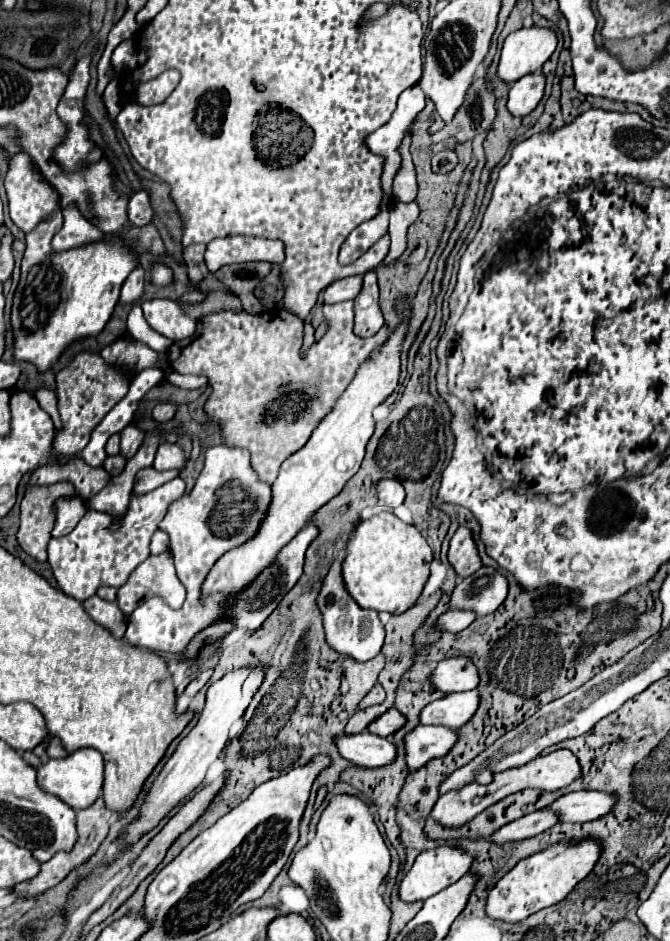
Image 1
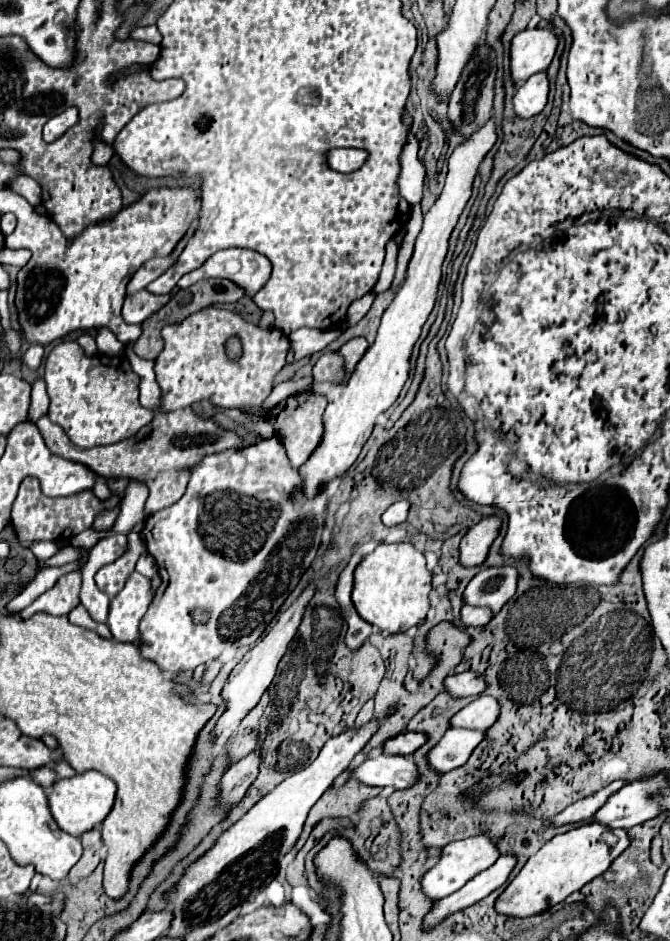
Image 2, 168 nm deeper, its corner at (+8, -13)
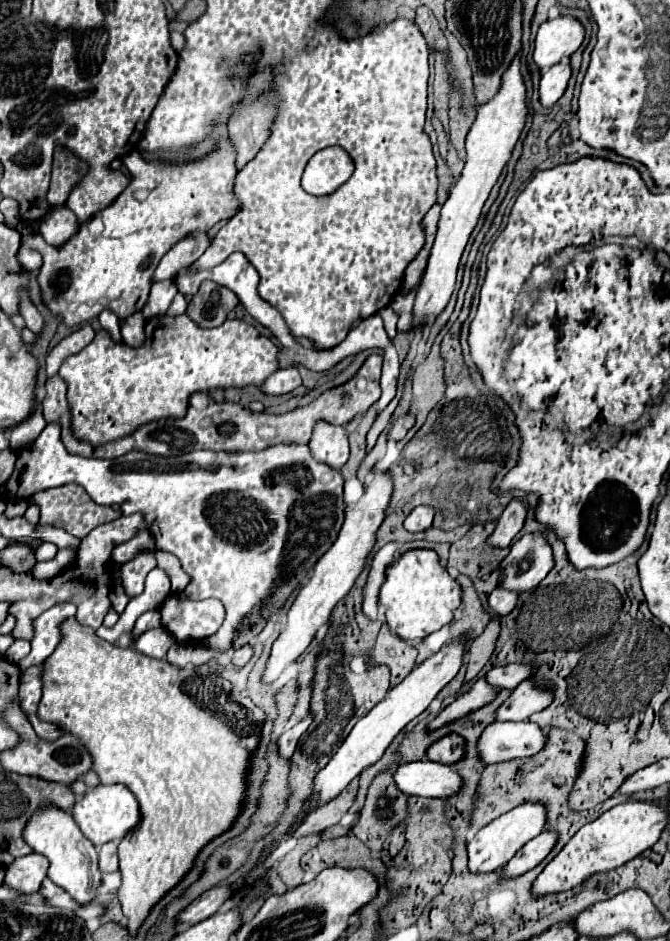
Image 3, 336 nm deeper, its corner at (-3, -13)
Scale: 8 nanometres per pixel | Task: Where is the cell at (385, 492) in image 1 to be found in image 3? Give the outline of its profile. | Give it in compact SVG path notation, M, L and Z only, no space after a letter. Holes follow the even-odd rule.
M421 505L421 507L415 507L415 509L407 515L407 519L405 519L405 529L417 533L417 531L429 529L431 523L433 523L433 509L427 507L427 505Z

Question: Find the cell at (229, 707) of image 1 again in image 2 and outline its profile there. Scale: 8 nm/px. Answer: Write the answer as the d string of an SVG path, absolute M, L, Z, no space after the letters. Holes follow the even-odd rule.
M308 583L308 587L300 593L300 597L284 611L278 615L278 623L244 655L244 659L234 667L234 671L230 673L228 677L228 683L222 691L222 697L226 701L226 713L222 715L218 727L216 727L216 733L222 733L224 729L232 727L232 725L238 725L244 715L260 701L262 693L268 689L268 685L272 683L274 675L276 675L276 669L278 669L278 663L280 659L286 655L286 651L290 649L290 643L294 641L296 633L298 633L298 625L302 623L302 617L304 617L304 611L306 611L306 605L310 603L312 595L314 595L314 589L316 585L314 583Z

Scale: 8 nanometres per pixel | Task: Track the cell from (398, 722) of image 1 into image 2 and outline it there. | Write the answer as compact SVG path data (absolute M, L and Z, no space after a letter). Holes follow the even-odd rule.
M404 731L398 737L392 737L384 743L384 753L392 753L392 755L412 755L414 751L418 751L424 743L428 741L428 737L424 737L424 733L410 733Z

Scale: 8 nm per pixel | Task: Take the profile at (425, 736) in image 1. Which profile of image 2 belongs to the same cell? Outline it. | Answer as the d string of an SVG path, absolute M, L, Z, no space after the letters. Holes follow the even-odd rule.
M452 727L446 731L442 741L428 753L428 761L434 771L440 771L440 773L452 771L456 767L466 765L472 751L484 739L486 739L486 731Z

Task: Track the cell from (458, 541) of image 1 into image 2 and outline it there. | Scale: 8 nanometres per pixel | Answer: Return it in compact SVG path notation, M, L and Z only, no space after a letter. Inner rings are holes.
M498 515L484 517L478 525L470 527L470 531L460 543L460 561L464 567L476 567L484 563L494 539L500 533L500 527L502 527L502 517Z

